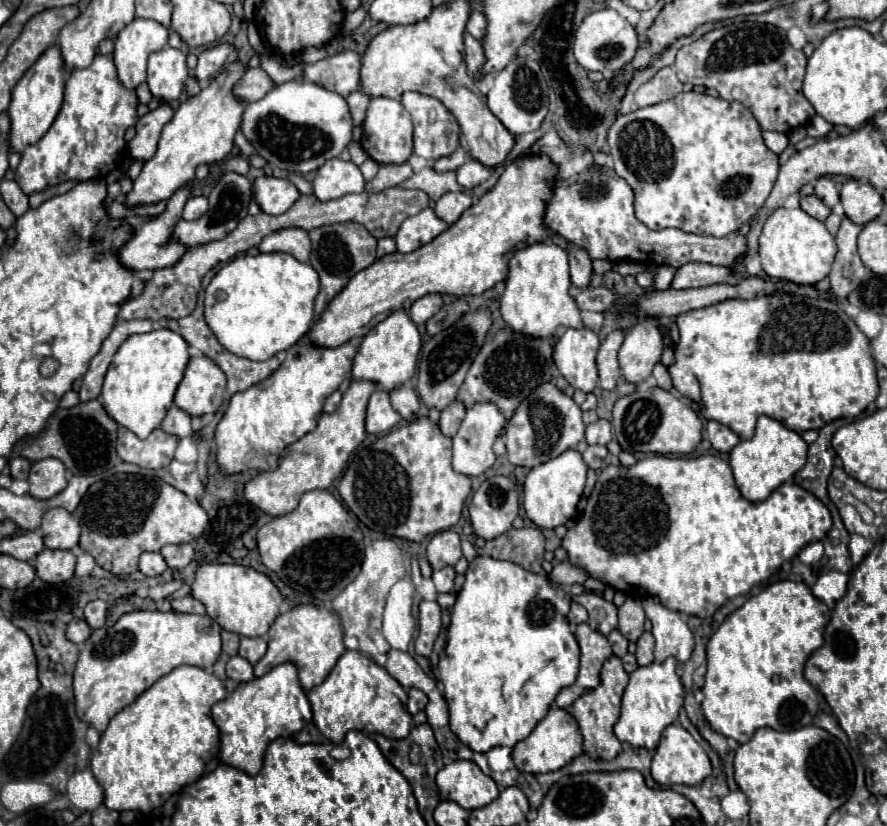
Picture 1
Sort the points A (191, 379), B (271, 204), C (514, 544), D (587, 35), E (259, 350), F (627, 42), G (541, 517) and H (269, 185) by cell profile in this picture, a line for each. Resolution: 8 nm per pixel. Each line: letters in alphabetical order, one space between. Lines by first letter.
A
B H
C
D F
E
G

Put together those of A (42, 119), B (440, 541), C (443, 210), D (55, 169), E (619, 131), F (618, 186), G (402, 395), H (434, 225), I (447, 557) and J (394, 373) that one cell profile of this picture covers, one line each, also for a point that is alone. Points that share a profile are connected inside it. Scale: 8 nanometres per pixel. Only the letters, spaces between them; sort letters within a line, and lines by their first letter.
A
B I
C
D
E
F
G
H
J

